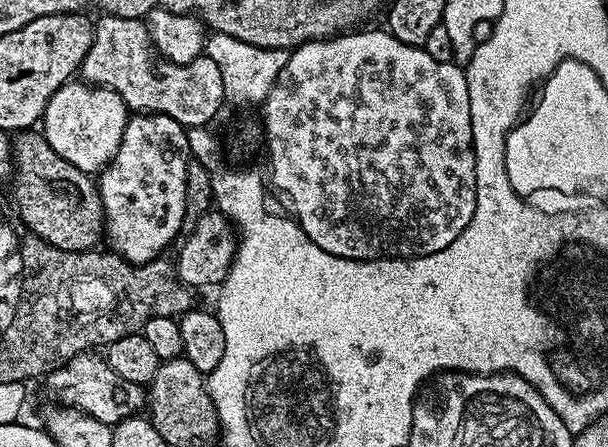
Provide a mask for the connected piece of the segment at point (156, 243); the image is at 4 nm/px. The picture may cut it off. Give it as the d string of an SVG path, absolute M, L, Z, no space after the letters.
M157 112L129 115L116 157L99 173L107 247L132 264L157 259L185 227L188 133L189 129L174 118Z

